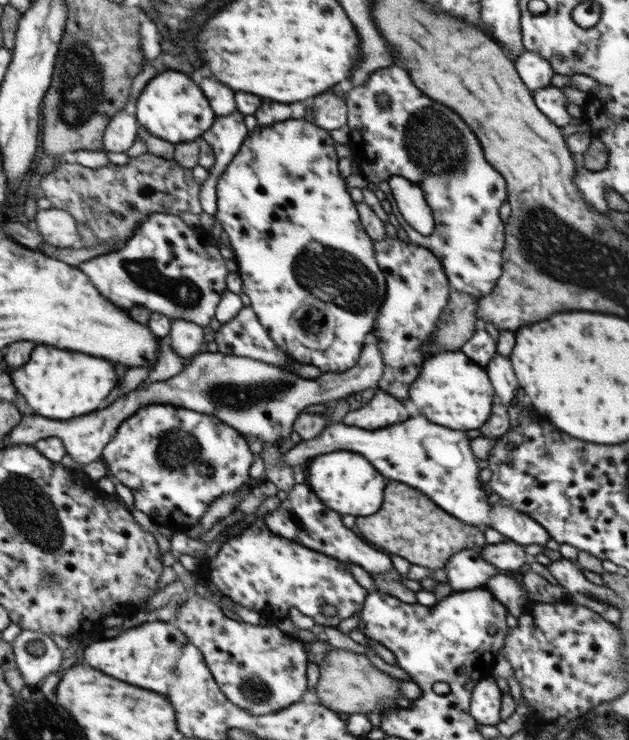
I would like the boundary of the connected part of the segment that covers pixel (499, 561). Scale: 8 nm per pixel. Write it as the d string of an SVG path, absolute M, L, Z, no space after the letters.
M502 541L490 546L484 546L482 556L488 563L494 565L498 572L508 570L525 570L526 551L521 544L514 541Z

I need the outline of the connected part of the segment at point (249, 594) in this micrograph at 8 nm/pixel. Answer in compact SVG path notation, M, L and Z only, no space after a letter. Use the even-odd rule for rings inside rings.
M276 495L266 497L257 510L256 520L240 532L233 532L230 537L226 537L225 541L216 546L208 555L206 576L220 590L221 595L248 610L258 612L268 625L288 618L290 609L297 608L301 614L312 617L316 625L336 628L344 619L362 611L368 590L356 581L344 561L309 549L299 542L284 538L270 530L264 515L280 508L280 502ZM324 603L336 607L336 616L326 617L322 614L320 605Z

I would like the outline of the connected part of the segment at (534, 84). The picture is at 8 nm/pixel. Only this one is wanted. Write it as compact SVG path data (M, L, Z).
M524 51L520 57L514 60L514 64L517 73L532 94L540 87L548 87L551 84L552 76L555 74L550 62L532 51Z

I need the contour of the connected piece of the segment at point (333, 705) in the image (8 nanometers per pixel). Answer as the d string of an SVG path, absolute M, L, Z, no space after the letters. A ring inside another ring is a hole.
M331 647L330 651L324 657L324 664L320 667L320 679L314 688L316 697L313 701L326 706L335 713L370 713L394 710L398 707L398 698L400 697L400 680L387 676L378 670L368 660L364 654L352 652L350 650L337 649Z

